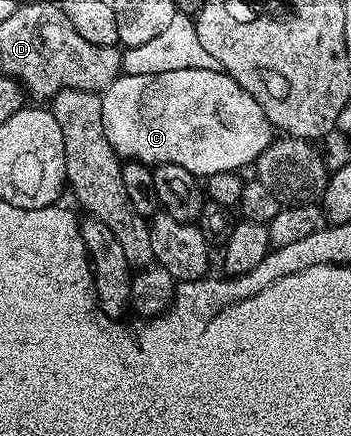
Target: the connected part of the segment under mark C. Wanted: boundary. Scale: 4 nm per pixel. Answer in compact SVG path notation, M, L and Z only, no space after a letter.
M220 68L119 75L101 93L101 106L103 131L118 158L139 161L150 167L168 165L185 169L198 179L210 179L219 172L241 171L244 165L252 166L275 137L273 126L267 115L263 115L263 107Z

